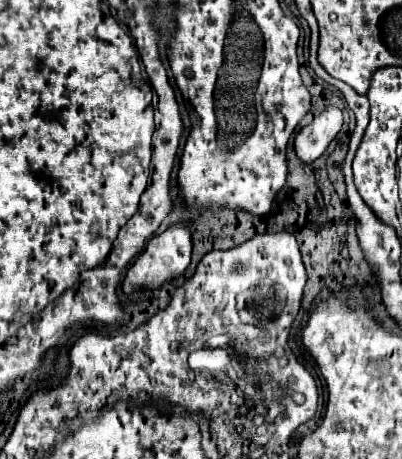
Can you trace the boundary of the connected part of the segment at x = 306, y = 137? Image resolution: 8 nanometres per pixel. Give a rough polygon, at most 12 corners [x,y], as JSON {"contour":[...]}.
{"contour":[[326,106],[294,138],[304,164],[320,158],[342,128],[342,112]]}

